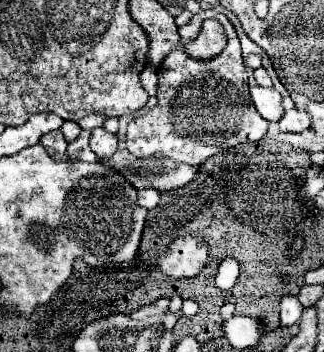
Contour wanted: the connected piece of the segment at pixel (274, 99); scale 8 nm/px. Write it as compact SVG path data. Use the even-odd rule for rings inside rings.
M253 85L251 87L251 99L259 111L259 115L267 121L277 121L283 115L283 107L281 107L281 95L277 89L269 87L259 87Z

